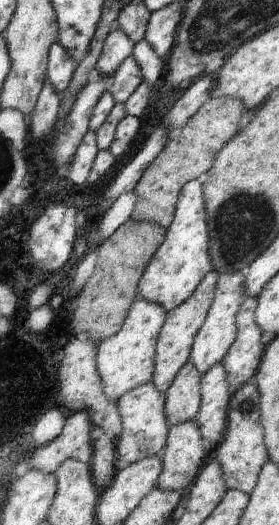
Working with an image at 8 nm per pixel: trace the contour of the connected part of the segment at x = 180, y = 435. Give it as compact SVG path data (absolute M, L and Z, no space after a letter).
M196 421L170 427L169 438L160 454L163 471L157 482L158 488L165 491L186 490L204 466L206 447Z

